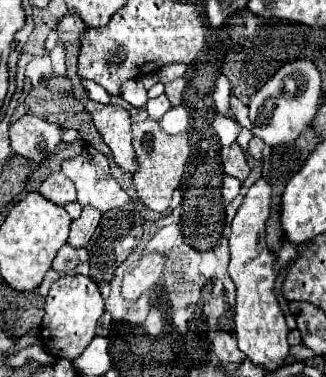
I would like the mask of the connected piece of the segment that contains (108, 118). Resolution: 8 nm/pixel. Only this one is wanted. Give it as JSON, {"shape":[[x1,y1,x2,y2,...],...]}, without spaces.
{"shape":[[77,81,77,95,75,95,85,109,91,113,93,123,97,131,101,133,103,141,109,145,115,163,125,171,125,173,135,173,137,171,137,159,135,159,135,149,131,145,131,117,129,111,123,107,113,107,113,105,103,105,87,99,87,95,81,91,81,85]]}

